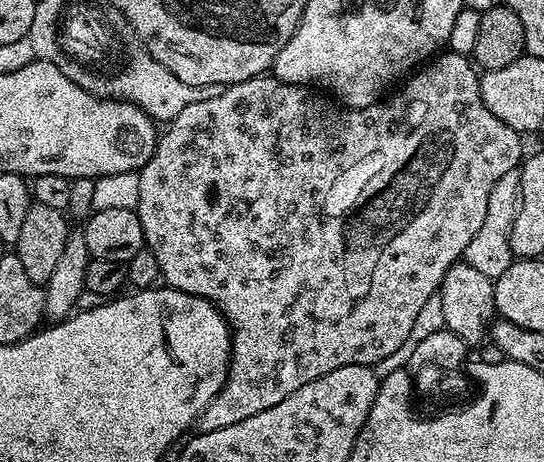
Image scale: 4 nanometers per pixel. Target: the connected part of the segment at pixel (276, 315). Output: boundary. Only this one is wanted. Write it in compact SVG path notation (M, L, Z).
M444 53L422 64L392 94L393 98L382 99L366 109L348 109L312 88L292 85L272 75L262 75L228 86L223 95L183 107L183 111L179 111L179 115L164 126L158 136L153 158L139 171L139 203L136 210L145 243L155 259L159 259L164 284L213 302L225 317L233 338L229 374L219 395L215 395L215 399L211 399L209 406L201 413L200 432L219 431L219 427L231 427L231 423L251 419L251 415L259 415L259 411L267 411L267 407L283 403L291 391L299 391L299 387L315 383L315 379L327 375L327 371L339 371L339 367L348 365L376 367L380 361L387 359L387 355L403 347L423 303L427 303L427 299L440 290L443 275L447 275L449 268L464 258L467 243L471 243L479 227L483 227L487 199L491 199L495 183L499 183L507 171L517 169L523 160L523 137L507 127L503 119L495 119L495 115L487 111L474 62L466 54L465 58L461 53Z

